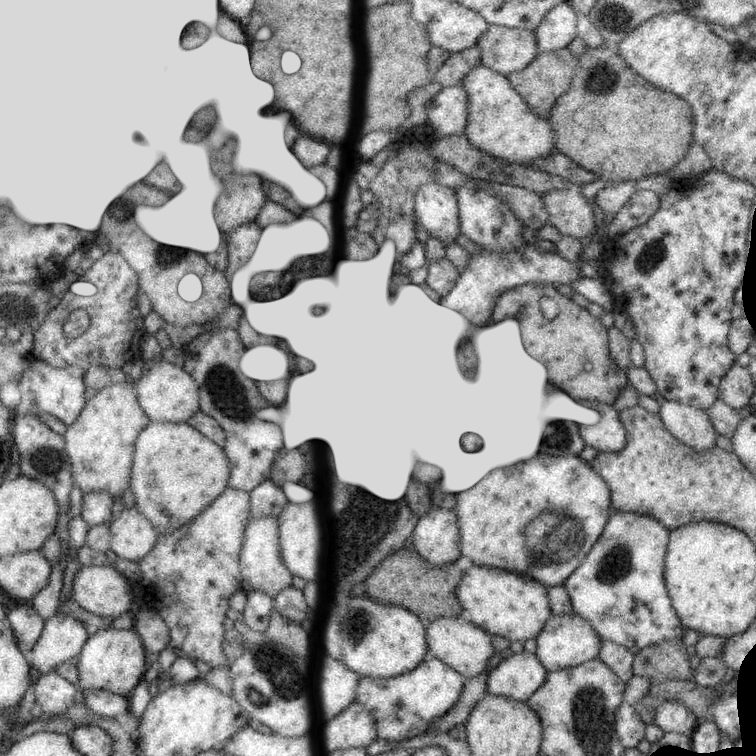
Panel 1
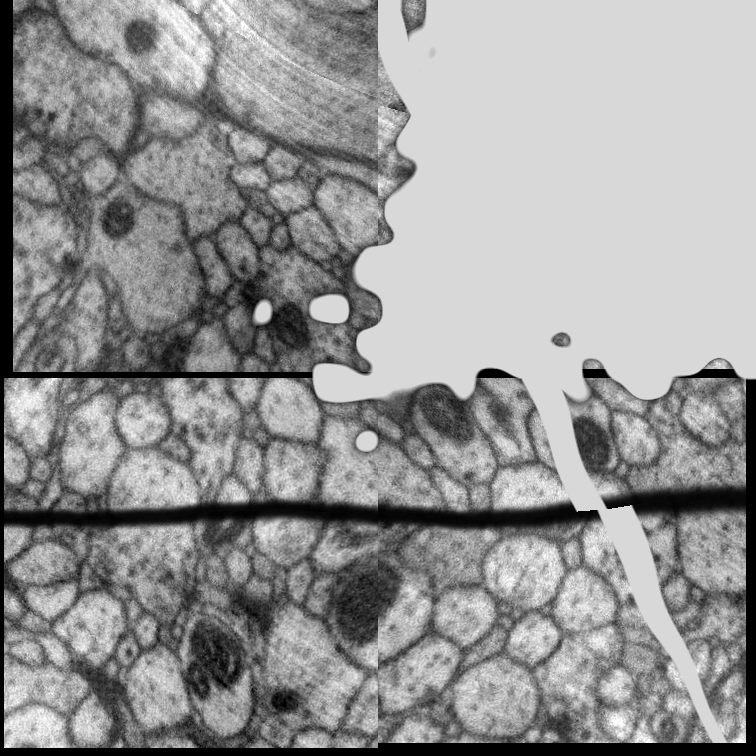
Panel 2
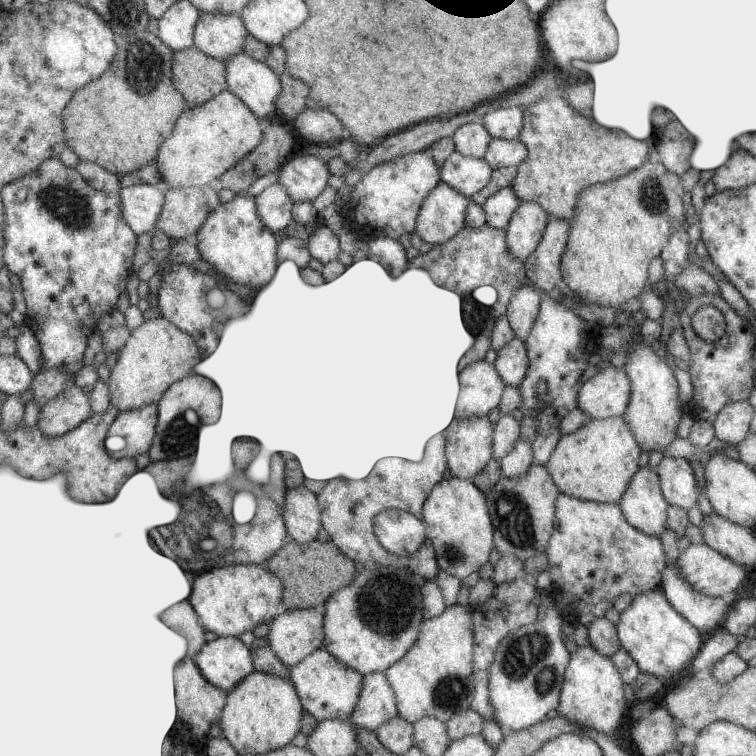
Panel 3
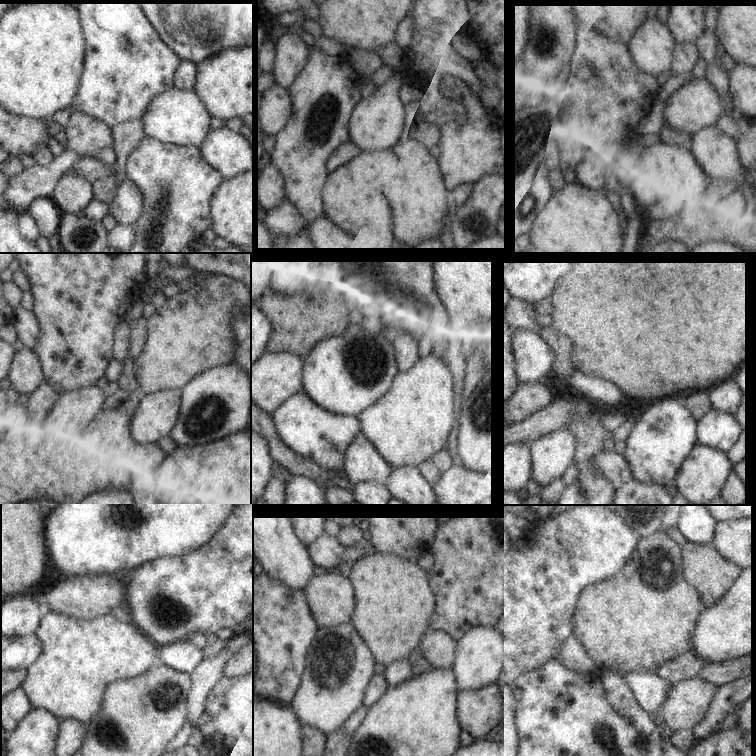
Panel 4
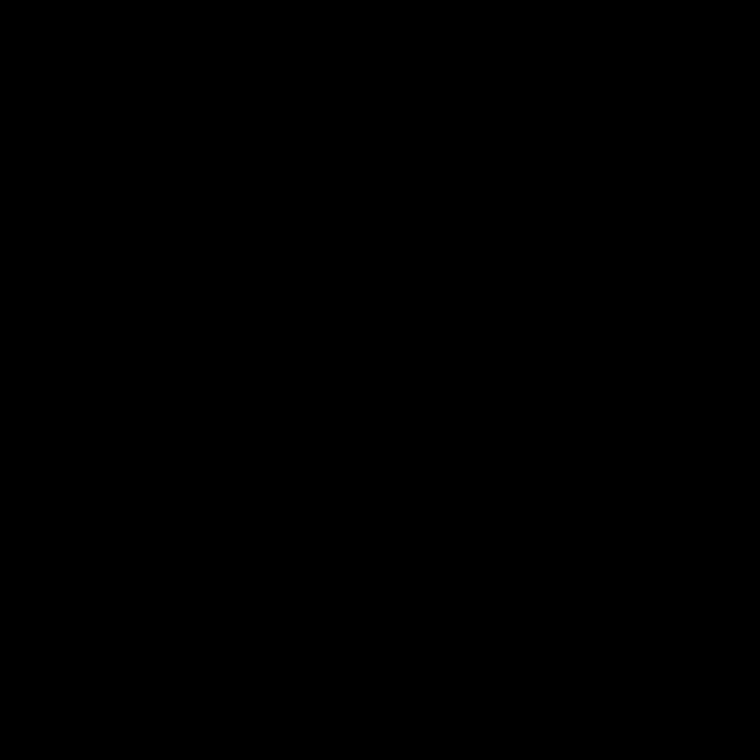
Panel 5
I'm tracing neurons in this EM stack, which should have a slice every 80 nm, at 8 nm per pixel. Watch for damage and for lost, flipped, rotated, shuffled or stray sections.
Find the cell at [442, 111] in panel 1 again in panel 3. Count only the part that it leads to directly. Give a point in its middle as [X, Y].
[251, 80]

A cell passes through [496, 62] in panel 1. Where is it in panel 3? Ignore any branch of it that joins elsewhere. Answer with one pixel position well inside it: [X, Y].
[220, 36]

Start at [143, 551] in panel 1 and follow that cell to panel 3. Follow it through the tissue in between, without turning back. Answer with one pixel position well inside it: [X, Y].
[642, 506]

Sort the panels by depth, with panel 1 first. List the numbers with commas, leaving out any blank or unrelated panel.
1, 4, 2, 3

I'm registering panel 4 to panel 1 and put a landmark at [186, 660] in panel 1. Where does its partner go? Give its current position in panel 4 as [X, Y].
[586, 172]

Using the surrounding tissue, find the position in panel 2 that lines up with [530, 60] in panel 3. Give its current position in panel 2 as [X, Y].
[221, 84]

